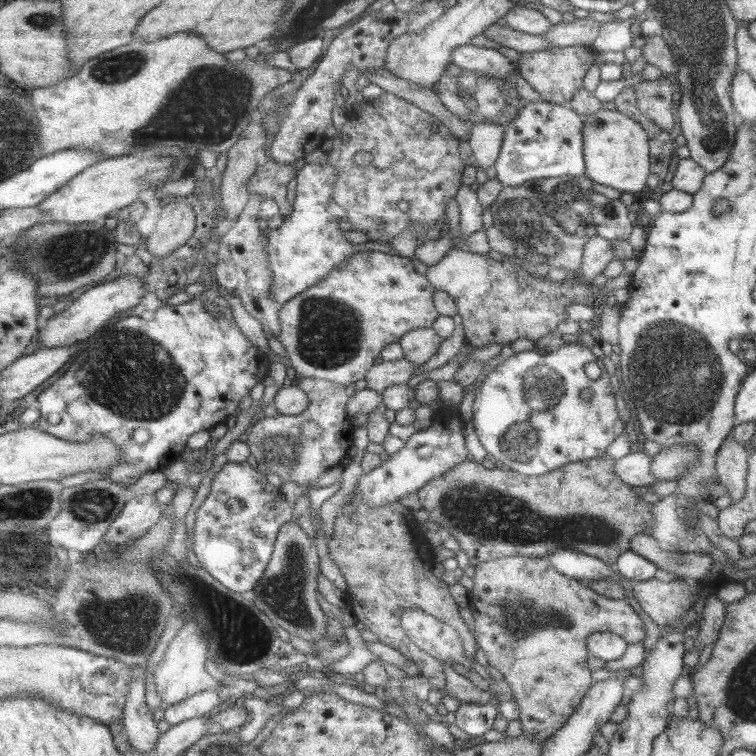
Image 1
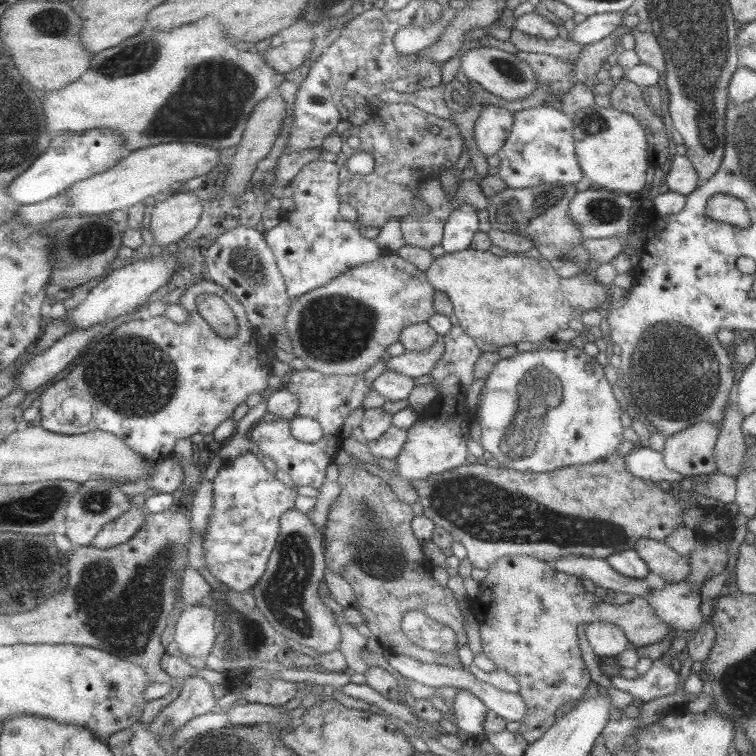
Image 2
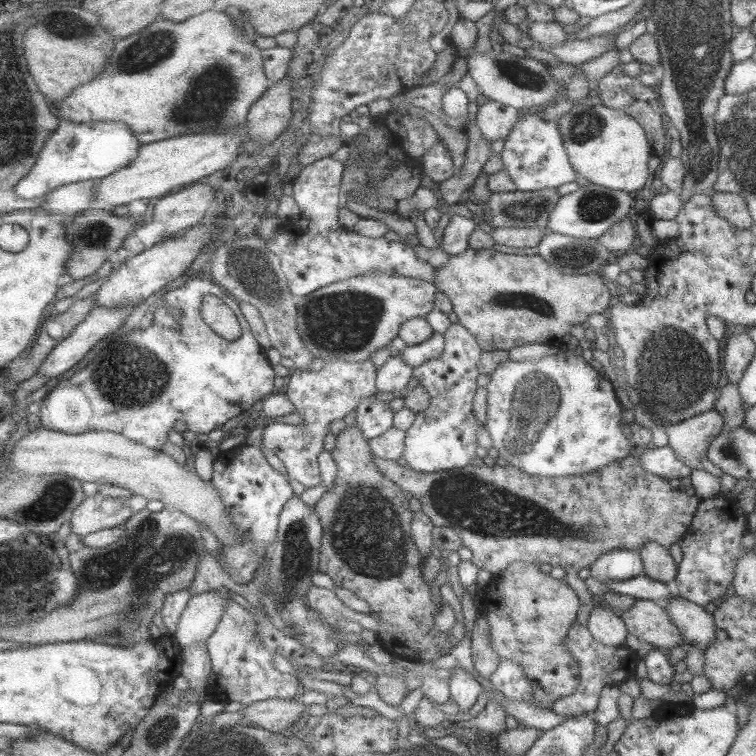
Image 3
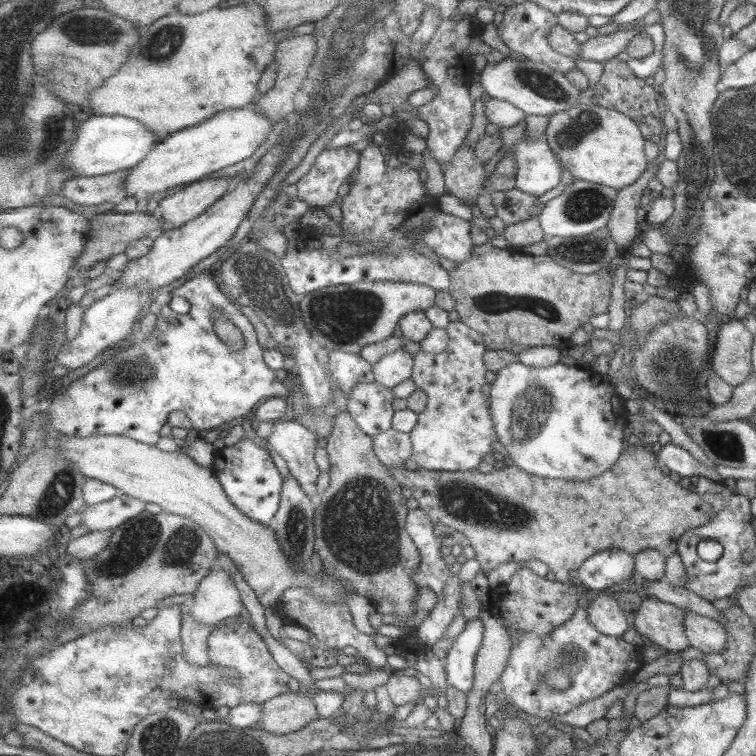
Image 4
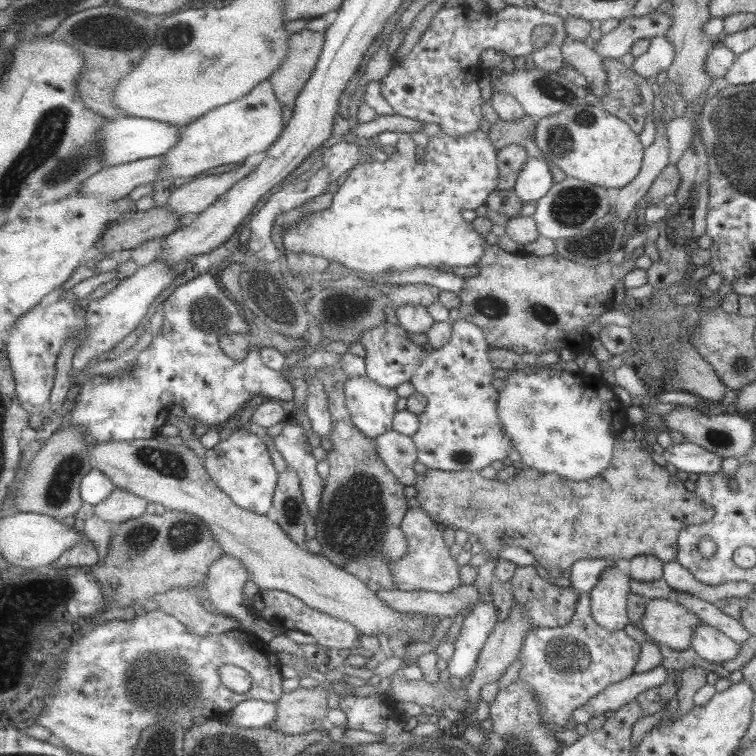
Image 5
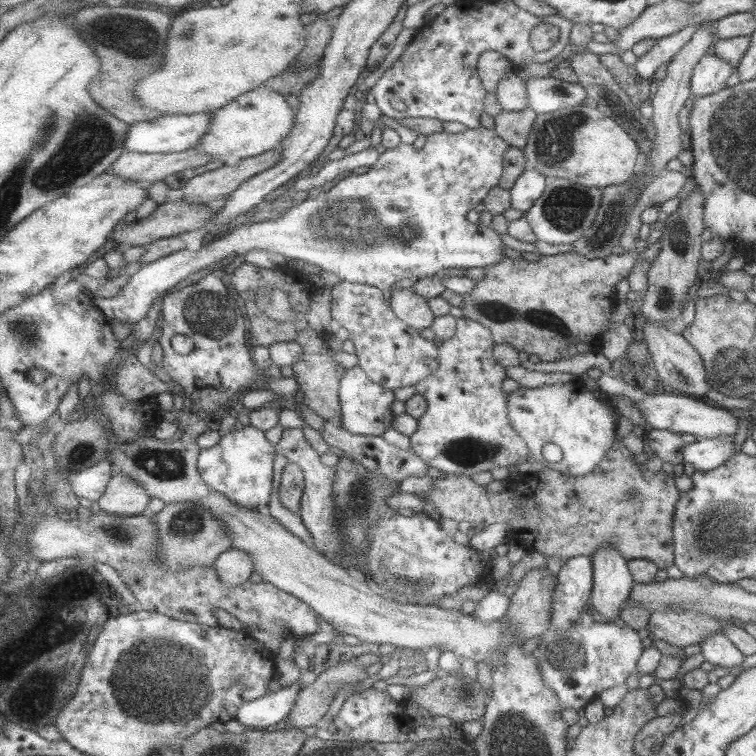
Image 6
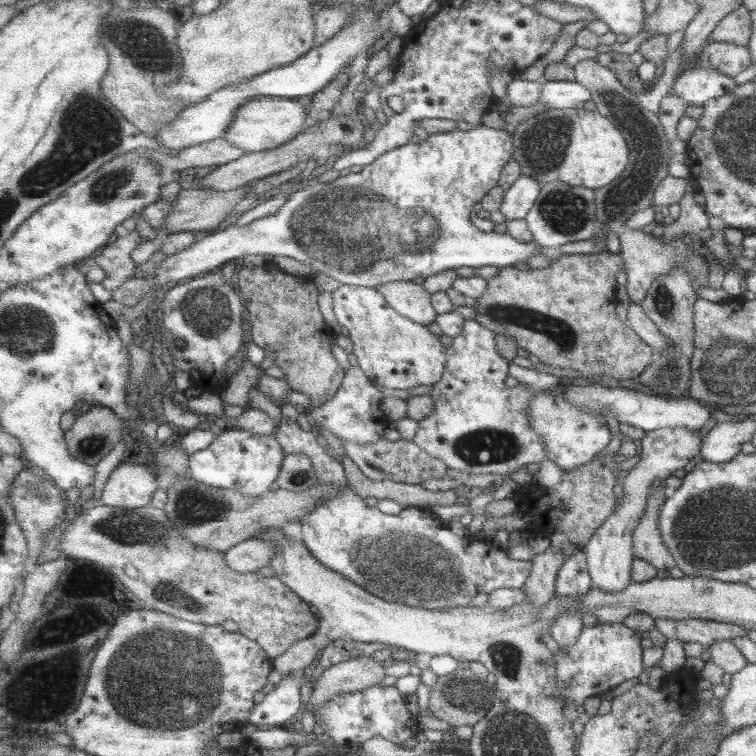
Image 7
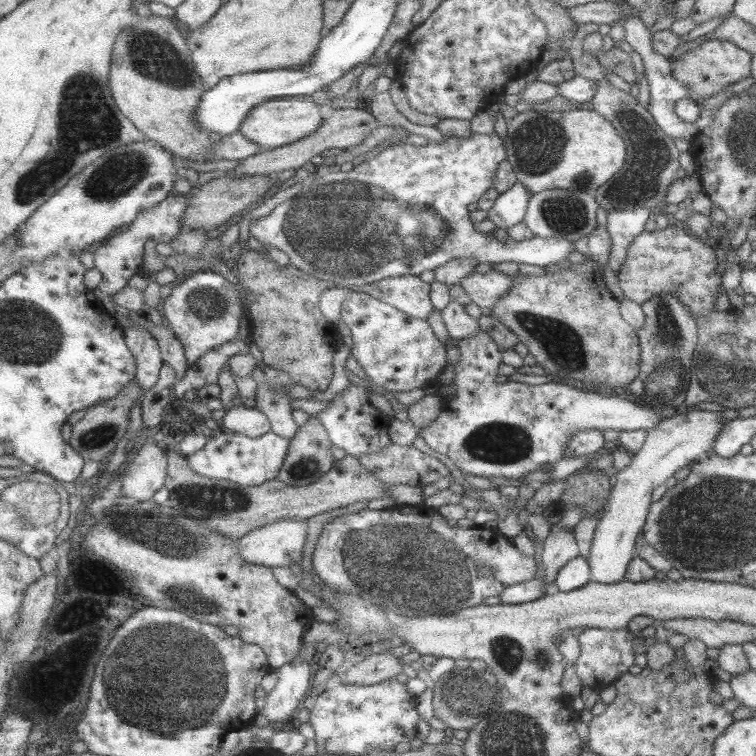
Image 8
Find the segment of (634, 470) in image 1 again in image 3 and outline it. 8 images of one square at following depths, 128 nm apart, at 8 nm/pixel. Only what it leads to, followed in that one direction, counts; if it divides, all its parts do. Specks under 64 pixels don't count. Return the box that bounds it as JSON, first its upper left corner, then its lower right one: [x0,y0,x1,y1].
[637,446,692,479]

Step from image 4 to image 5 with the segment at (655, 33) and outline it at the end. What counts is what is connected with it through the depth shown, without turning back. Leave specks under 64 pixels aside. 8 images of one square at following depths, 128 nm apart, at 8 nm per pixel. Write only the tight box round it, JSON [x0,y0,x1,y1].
[632,35,674,78]

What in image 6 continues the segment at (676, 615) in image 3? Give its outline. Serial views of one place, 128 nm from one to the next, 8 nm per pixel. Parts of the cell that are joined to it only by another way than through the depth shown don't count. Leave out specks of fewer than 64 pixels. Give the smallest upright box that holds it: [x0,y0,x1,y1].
[700,632,745,668]

